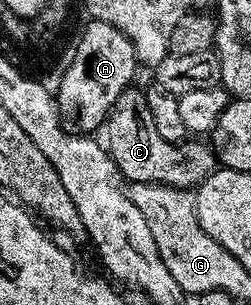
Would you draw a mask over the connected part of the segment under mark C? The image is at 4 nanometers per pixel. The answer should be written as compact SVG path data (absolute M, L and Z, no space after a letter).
M128 88L117 96L115 107L105 123L107 138L105 145L111 159L115 161L115 167L120 175L128 183L152 182L153 184L165 184L176 186L179 190L191 190L198 188L211 171L216 169L217 159L215 151L203 140L188 141L187 154L182 145L164 140L157 132L157 124L153 120L153 112L147 103L146 93L141 89Z

